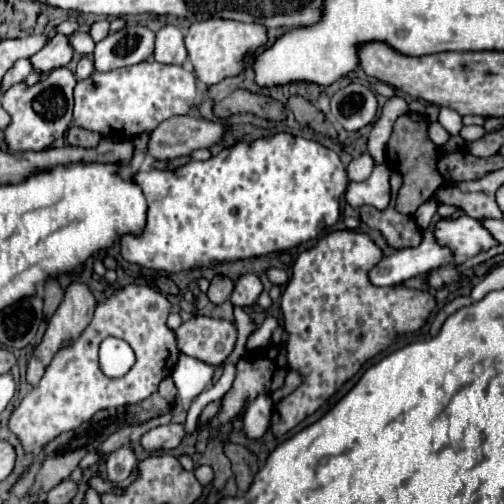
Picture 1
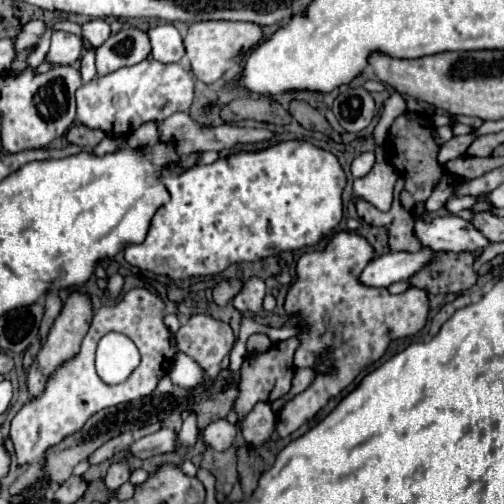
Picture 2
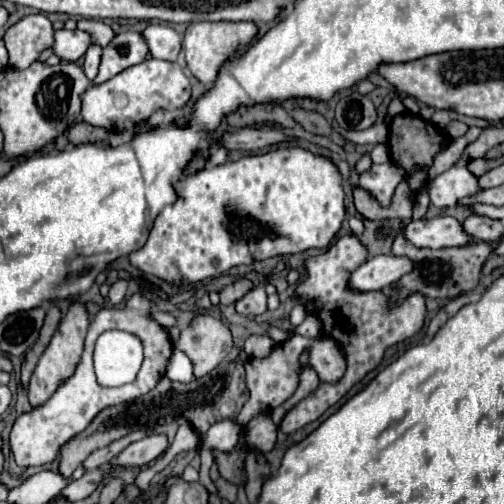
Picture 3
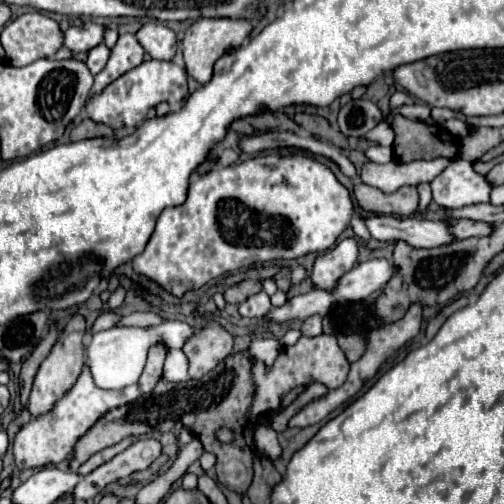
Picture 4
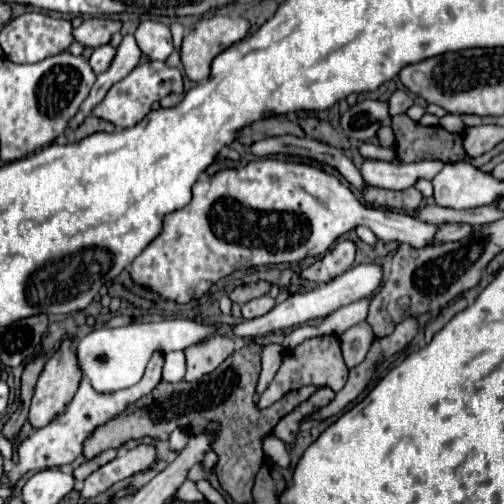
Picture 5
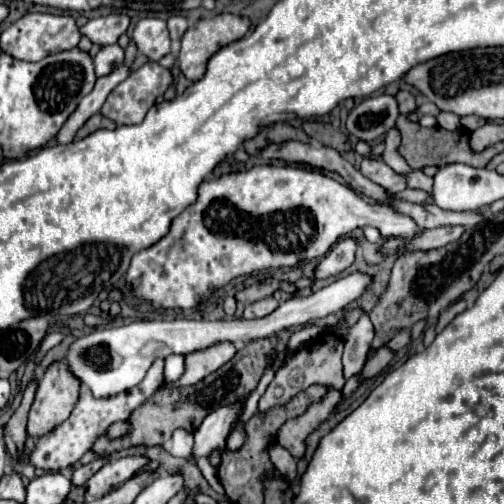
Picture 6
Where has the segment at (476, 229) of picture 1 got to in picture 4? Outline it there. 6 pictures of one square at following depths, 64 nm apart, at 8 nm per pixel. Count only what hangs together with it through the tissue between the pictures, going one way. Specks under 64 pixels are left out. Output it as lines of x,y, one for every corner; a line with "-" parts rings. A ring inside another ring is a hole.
370,216
366,226
374,240
404,240
414,248
438,248
456,240
448,220
428,220
416,216

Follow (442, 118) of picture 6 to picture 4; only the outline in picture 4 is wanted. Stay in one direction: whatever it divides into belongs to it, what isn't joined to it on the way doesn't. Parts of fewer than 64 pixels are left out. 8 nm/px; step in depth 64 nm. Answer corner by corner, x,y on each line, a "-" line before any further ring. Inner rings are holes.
446,120
446,122
444,122
444,128
446,128
450,134
458,136
458,138
464,138
464,136
470,132
468,124
462,122
462,120

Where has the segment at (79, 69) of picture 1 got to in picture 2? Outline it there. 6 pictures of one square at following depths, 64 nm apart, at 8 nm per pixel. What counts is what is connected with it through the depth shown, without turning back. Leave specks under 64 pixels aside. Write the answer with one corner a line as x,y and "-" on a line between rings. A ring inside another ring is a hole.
94,48
86,50
82,56
82,66
80,66
80,76
84,82
92,80
96,76
96,66
94,66

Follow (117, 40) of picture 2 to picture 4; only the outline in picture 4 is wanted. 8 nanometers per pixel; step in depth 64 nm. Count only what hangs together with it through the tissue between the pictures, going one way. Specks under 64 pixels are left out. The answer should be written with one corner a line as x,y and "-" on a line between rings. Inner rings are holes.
120,34
118,42
110,48
110,58
104,66
104,70
94,78
92,94
102,92
112,80
120,78
124,72
132,70
144,60
144,48
136,40
134,34

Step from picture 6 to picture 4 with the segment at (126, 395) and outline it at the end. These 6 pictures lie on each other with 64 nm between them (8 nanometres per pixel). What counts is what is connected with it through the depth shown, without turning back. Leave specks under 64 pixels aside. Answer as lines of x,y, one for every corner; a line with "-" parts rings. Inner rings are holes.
154,344
150,350
148,350
148,362
144,366
144,372
140,376
140,380
132,386
126,386
122,390
102,390
94,384
92,380
92,374
90,374
90,368
84,366
82,368
82,374
78,376
78,380
74,382
74,386
60,398
54,402
54,406
32,418
28,424
24,424
14,440
12,440
12,450
14,450
14,460
16,460
16,466
22,470
22,468
28,468
28,466
48,466
48,464
58,464
62,460
66,460
68,456
72,456
72,448
76,444
76,440
100,418
104,416
104,412
112,410
112,408
118,408
122,404
128,404
136,398
140,398
142,394
148,394
154,390
156,382
162,378
162,364
164,364
164,358
166,358
166,346
164,344

